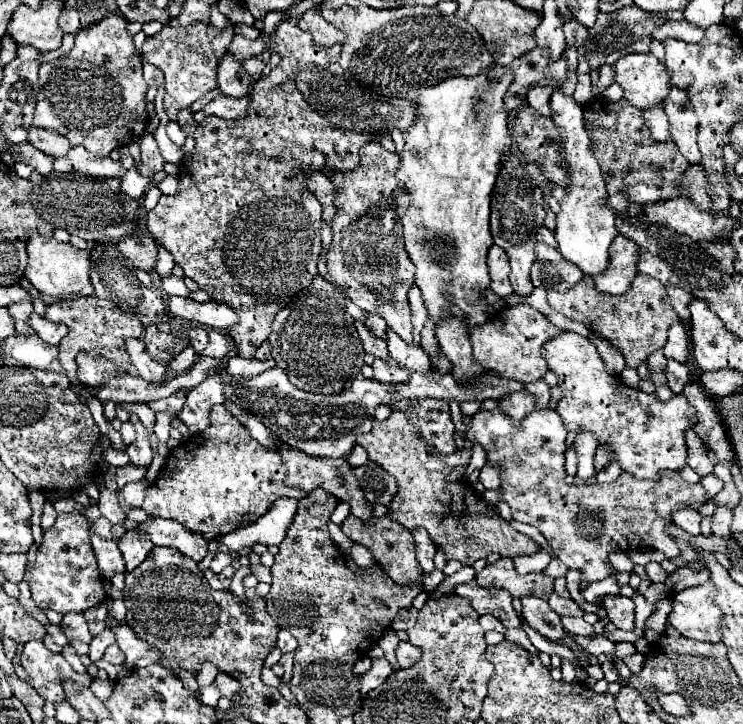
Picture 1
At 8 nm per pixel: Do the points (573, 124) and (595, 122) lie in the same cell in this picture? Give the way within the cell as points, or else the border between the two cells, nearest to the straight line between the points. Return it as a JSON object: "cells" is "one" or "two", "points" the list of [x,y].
{"cells":"two","points":[[585,107],[584,124],[590,137],[592,152],[600,165],[601,175],[608,191],[608,201]]}

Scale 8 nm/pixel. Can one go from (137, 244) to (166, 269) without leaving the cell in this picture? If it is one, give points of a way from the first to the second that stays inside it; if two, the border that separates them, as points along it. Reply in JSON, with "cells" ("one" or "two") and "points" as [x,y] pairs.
{"cells":"two","points":[[155,239],[155,243],[157,246],[155,268]]}

